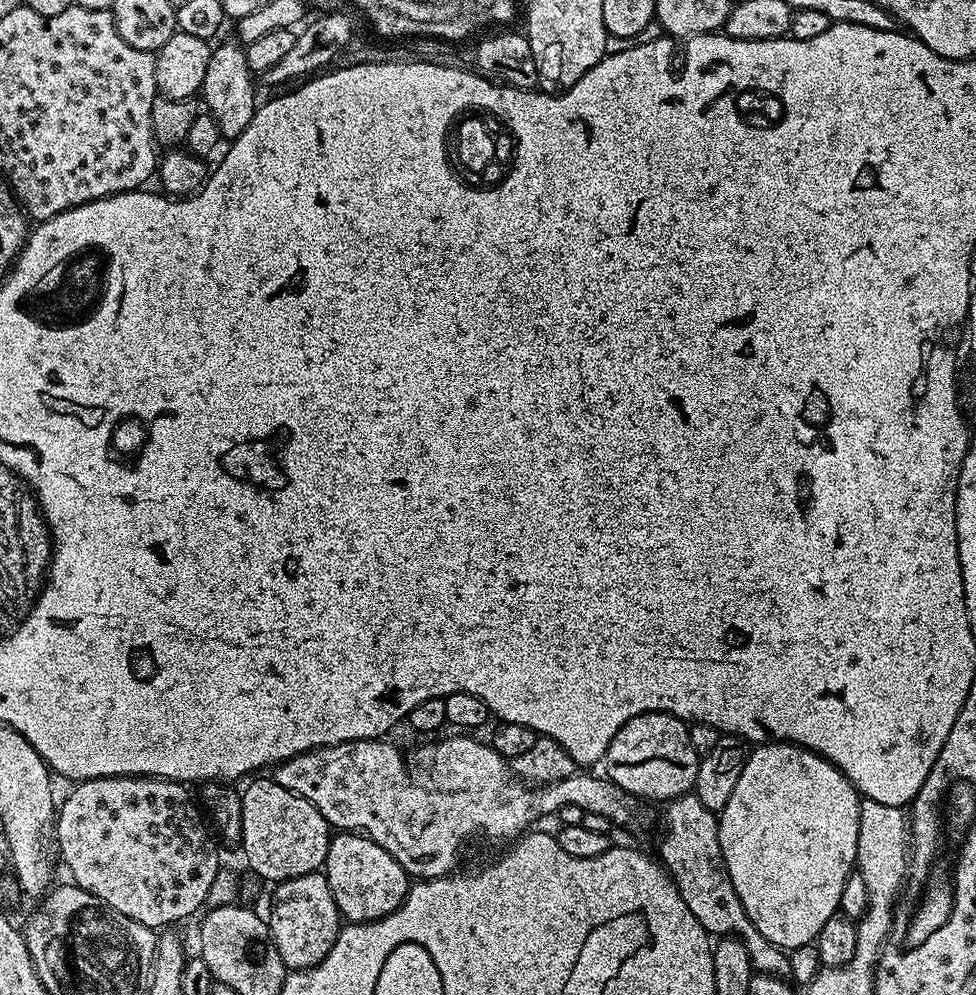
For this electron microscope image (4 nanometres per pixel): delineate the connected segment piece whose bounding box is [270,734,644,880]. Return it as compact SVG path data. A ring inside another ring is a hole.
M452 734L456 736L448 736L445 740L436 740L433 744L424 744L421 748L416 748L408 757L404 757L398 749L392 744L387 744L387 739L377 738L375 740L351 740L350 742L342 742L341 744L332 744L328 748L313 748L311 752L303 752L289 760L283 760L278 765L271 769L270 776L278 782L278 786L286 786L286 790L290 790L294 794L304 796L306 802L310 802L318 810L318 814L322 814L322 818L326 818L329 826L336 830L346 832L363 833L368 836L378 846L382 846L382 850L386 850L392 857L397 860L403 868L408 871L409 877L419 878L420 880L437 880L440 876L447 876L453 871L452 868L456 864L456 859L460 856L460 851L464 848L464 840L472 840L475 836L512 836L516 838L525 830L531 829L532 824L539 816L548 816L559 813L562 806L569 804L570 806L582 806L585 812L593 812L594 814L602 814L606 818L610 818L613 825L620 826L625 824L628 828L640 828L644 824L644 812L639 808L637 801L628 795L626 790L622 790L611 780L596 776L583 776L577 774L559 780L553 784L541 784L536 787L521 786L518 783L517 777L510 771L509 765L506 763L503 756L496 753L495 748L491 743L480 740L475 740L475 735L472 734Z

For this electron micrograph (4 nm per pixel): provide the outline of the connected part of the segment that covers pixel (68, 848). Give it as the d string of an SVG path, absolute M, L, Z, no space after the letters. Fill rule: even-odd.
M103 776L93 780L81 780L73 788L76 789L65 800L59 801L54 825L54 844L58 849L59 859L60 856L64 859L64 864L68 867L69 874L72 875L69 876L71 883L75 884L77 888L102 898L102 902L106 902L114 910L126 914L126 918L134 918L134 922L142 922L153 930L164 930L160 928L166 927L167 924L176 924L179 920L194 915L196 911L199 913L207 905L207 894L210 893L210 886L213 885L215 876L222 869L222 863L220 863L219 854L216 853L216 844L212 841L213 833L210 831L197 801L194 796L194 801L192 801L192 796L188 793L191 791L185 785L175 780L161 780L159 776Z

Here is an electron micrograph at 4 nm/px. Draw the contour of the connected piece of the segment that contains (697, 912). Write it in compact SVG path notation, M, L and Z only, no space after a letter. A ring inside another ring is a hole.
M696 816L694 820L698 820L698 824L702 828L706 828L706 834L710 838L712 838L712 832L714 832L714 866L686 866L684 872L678 872L680 868L676 868L676 873L671 877L678 878L676 888L682 894L682 902L686 902L686 906L690 906L690 914L694 914L694 918L698 918L700 925L713 937L741 940L750 954L750 962L757 973L765 976L779 976L781 978L791 977L792 964L788 961L789 953L783 948L774 946L774 942L767 940L754 926L754 922L750 922L750 918L742 906L742 898L738 898L738 890L734 890L734 882L730 882L730 874L726 870L726 862L724 861L722 846L720 845L720 830L712 830L712 824L716 820L710 820L708 816Z

